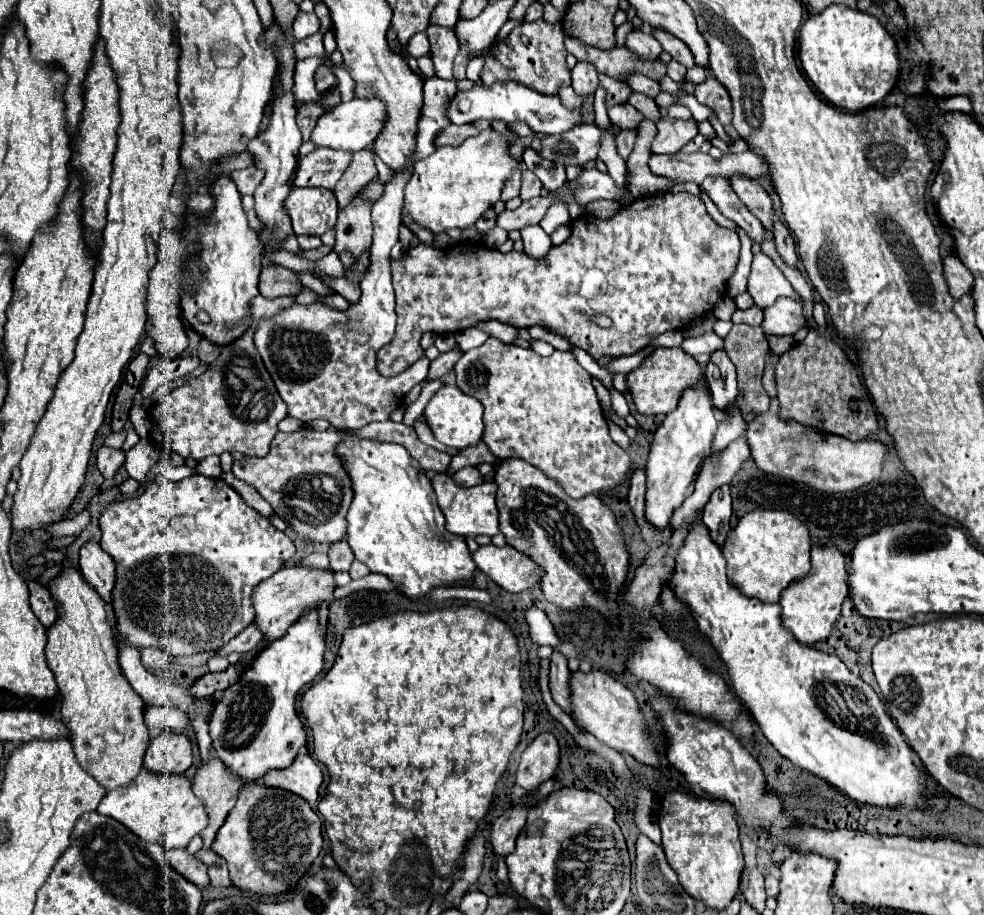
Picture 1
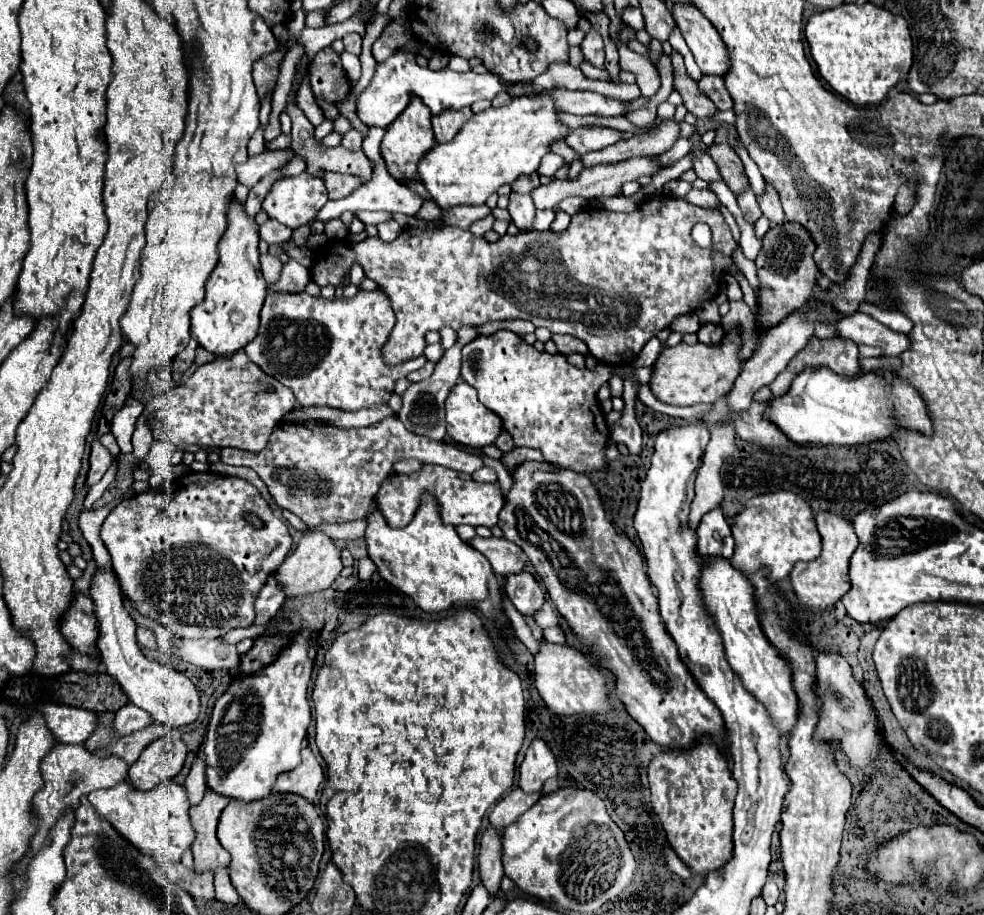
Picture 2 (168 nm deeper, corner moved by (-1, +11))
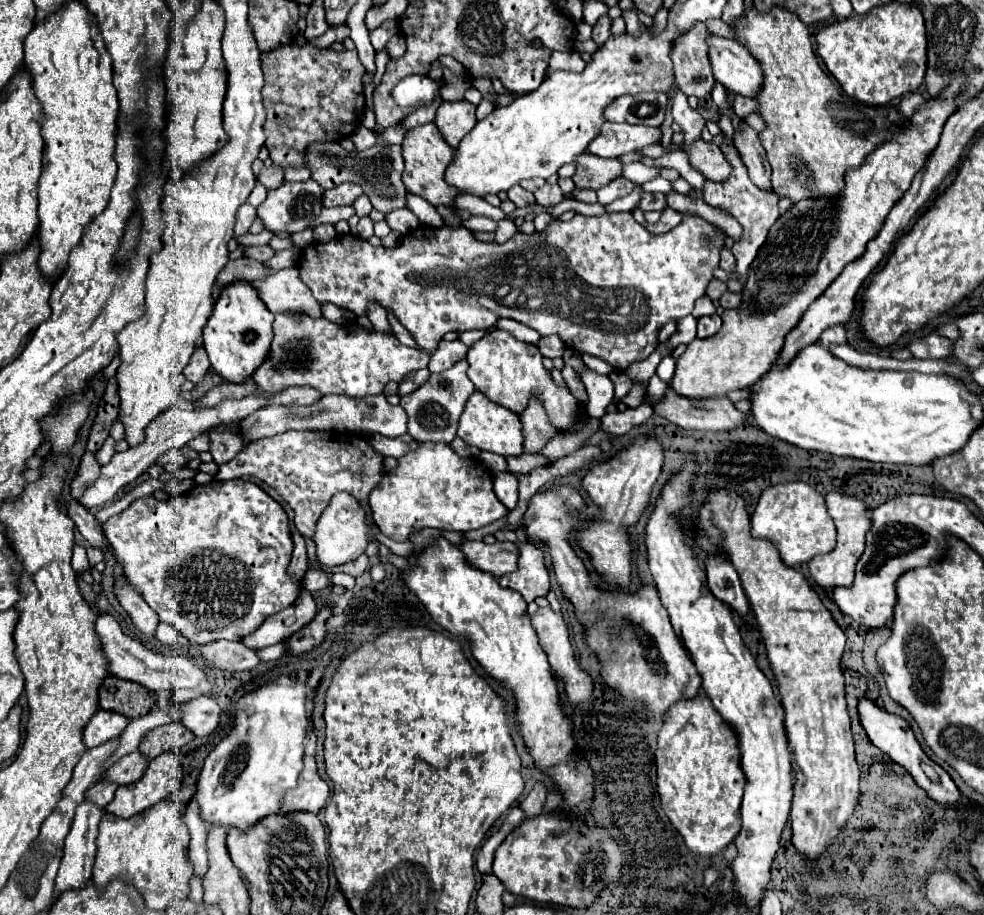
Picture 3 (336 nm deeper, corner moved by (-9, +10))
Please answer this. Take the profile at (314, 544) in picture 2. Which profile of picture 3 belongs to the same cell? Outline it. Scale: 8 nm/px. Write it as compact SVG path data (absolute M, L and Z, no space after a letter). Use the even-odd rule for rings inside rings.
M344 492L336 494L336 498L332 498L330 506L324 510L324 514L318 520L314 542L316 542L316 558L326 568L342 566L346 562L356 560L364 552L364 548L368 546L364 508L358 504L358 500L344 494Z

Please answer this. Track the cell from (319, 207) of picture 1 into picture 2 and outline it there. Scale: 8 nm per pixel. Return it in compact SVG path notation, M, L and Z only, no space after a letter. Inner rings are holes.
M300 173L296 177L278 179L268 191L262 203L262 211L270 219L296 229L310 223L326 201L328 195L324 189L324 181L308 173Z

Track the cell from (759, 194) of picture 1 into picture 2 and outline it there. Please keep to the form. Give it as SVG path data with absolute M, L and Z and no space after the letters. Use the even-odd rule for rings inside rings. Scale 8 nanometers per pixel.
M712 143L706 153L714 159L714 163L718 165L718 171L720 171L720 177L722 181L730 187L730 191L734 195L740 195L744 191L744 187L748 185L746 181L746 175L744 175L744 165L742 161L738 159L738 155L734 153L734 149L724 143L724 145L718 145L718 143Z

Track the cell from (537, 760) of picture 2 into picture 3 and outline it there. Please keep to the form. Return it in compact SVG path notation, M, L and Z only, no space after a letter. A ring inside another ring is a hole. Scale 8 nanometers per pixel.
M536 782L534 790L520 802L520 808L526 812L528 818L538 816L542 812L542 806L544 806L544 800L546 800L546 792L548 792L548 788L542 782Z

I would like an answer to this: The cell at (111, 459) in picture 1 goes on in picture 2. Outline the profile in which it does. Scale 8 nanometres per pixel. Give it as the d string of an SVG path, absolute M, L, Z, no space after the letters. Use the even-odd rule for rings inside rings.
M96 439L92 443L92 453L90 453L90 469L86 475L86 489L90 489L94 483L98 483L102 479L102 475L106 473L106 469L112 463L112 455L108 453L108 449L104 449L104 445Z

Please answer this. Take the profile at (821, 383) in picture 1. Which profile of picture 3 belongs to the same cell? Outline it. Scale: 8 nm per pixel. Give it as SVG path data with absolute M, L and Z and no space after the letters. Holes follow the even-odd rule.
M834 326L834 328L830 328L830 330L824 330L824 334L820 336L818 342L820 342L826 350L830 350L832 344L848 344L844 326Z

